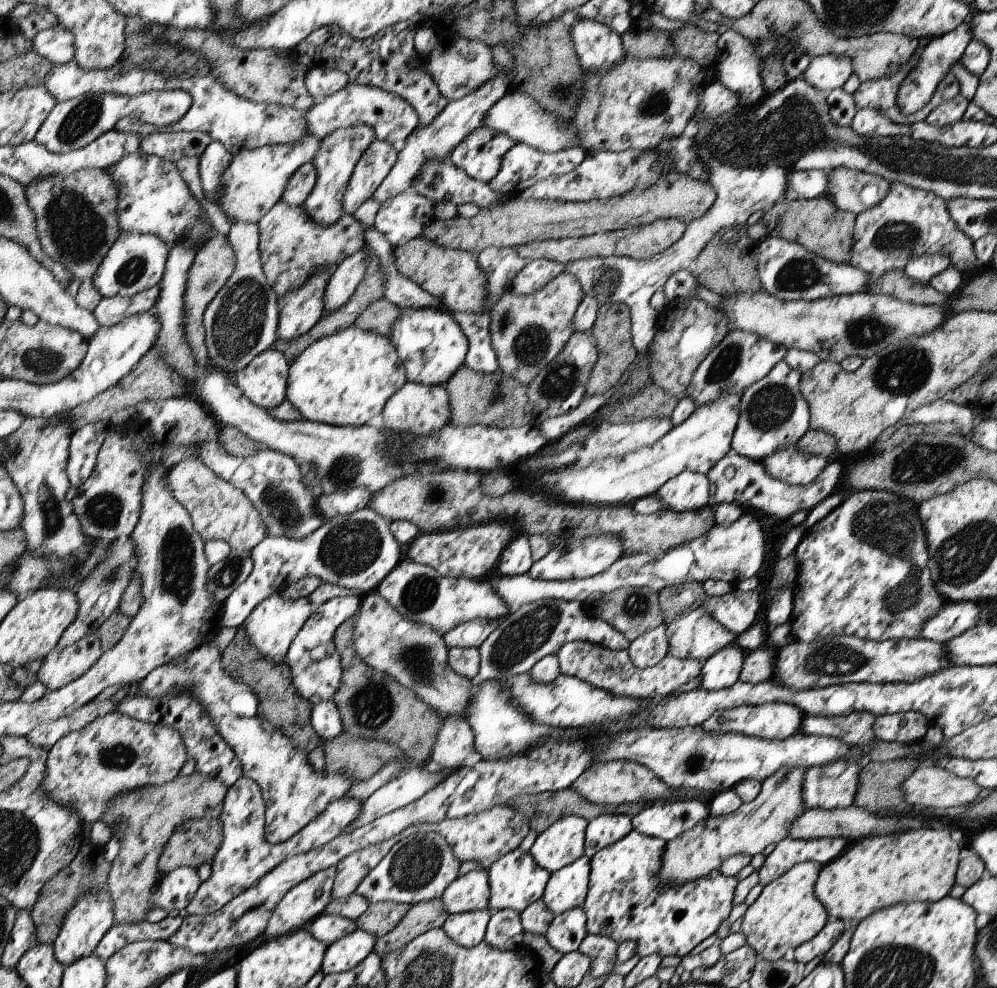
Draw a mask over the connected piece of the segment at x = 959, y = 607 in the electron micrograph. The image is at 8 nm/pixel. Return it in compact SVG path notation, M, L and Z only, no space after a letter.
M972 601L947 602L936 616L922 626L921 638L940 644L949 643L966 630L978 626L981 619L980 604Z

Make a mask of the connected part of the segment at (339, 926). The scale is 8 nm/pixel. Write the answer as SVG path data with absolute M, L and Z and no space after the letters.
M324 913L313 919L308 924L308 927L319 941L324 941L327 945L344 938L344 936L348 936L348 934L352 934L352 932L358 929L354 920Z

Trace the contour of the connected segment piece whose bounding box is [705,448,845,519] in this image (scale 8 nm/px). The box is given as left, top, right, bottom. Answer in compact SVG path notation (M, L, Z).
M734 449L722 460L718 460L710 472L705 474L710 483L716 486L714 492L714 504L722 502L737 503L742 508L755 508L762 510L770 516L778 516L778 518L790 519L793 514L800 511L811 511L819 502L833 493L842 490L843 477L845 476L845 464L842 462L830 462L820 474L818 478L814 478L810 484L804 486L793 485L784 482L778 478L772 478L762 461L752 460L745 456L736 454Z

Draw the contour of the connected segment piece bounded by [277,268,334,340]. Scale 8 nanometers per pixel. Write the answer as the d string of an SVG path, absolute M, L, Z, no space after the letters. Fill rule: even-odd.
M320 268L298 290L286 292L284 308L279 312L278 339L296 340L306 332L310 332L323 318L326 284L332 279L333 272L328 268Z

